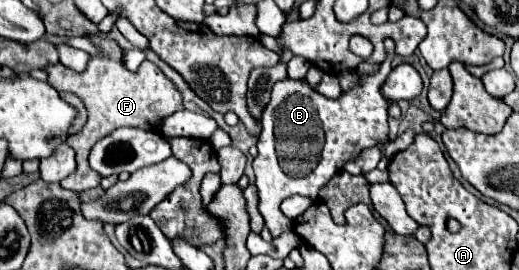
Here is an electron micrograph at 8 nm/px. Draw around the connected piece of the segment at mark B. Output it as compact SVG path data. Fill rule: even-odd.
M385 38L384 45L387 51L387 57L381 65L381 69L377 71L377 75L373 77L361 77L361 83L343 93L339 99L327 99L323 97L317 89L313 89L305 79L293 81L293 79L283 79L281 83L273 85L271 91L271 101L269 107L265 107L263 115L261 115L261 135L259 135L259 143L257 143L257 157L253 159L253 169L255 169L255 185L259 189L259 211L265 219L267 229L271 231L273 237L279 237L283 231L289 231L289 223L291 219L287 219L281 211L281 203L283 199L291 197L291 195L305 195L305 197L315 197L319 199L319 191L339 173L339 169L343 169L343 165L347 161L357 159L357 155L367 149L373 147L379 141L387 141L387 101L381 95L381 83L387 79L389 71L392 70L391 63L395 56L395 43L390 38Z

